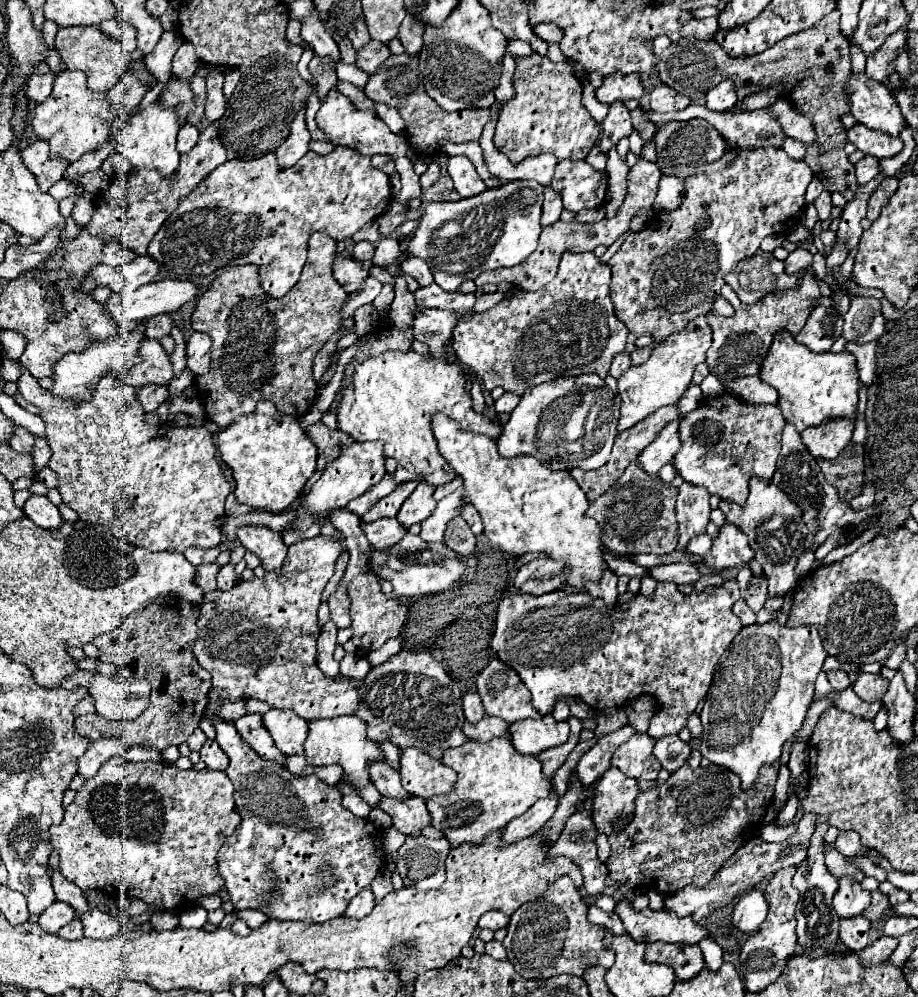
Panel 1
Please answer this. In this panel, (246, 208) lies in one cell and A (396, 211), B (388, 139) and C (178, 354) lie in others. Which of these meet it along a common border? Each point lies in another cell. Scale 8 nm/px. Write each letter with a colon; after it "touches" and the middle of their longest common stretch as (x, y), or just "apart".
A: touches (385, 210)
B: touches (353, 149)
C: apart

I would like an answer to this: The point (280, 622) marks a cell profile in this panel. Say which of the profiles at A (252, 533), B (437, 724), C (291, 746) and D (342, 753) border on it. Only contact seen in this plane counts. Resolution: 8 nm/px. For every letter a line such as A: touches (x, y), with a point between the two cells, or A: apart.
A: touches (283, 564)
B: touches (358, 699)
C: touches (293, 711)
D: touches (332, 717)

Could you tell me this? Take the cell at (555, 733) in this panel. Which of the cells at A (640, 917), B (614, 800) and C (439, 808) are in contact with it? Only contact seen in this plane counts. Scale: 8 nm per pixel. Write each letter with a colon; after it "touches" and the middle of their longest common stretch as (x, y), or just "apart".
A: apart
B: apart
C: touches (519, 751)

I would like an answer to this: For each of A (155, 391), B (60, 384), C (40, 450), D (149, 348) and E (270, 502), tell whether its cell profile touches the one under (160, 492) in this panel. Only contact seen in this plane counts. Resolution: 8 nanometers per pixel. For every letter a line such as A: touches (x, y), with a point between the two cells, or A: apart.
A: touches (139, 401)
B: touches (75, 398)
C: touches (49, 449)
D: touches (120, 379)
E: touches (219, 454)

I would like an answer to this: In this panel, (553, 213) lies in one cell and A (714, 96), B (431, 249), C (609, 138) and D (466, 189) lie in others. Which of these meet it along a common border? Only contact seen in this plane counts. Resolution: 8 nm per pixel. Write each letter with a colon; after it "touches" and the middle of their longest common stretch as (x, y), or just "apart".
A: apart
B: touches (541, 209)
C: apart
D: apart

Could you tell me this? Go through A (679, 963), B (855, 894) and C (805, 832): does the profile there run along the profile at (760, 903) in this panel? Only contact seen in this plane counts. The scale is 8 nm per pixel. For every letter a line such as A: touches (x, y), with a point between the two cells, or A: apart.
A: apart
B: apart
C: touches (746, 892)

